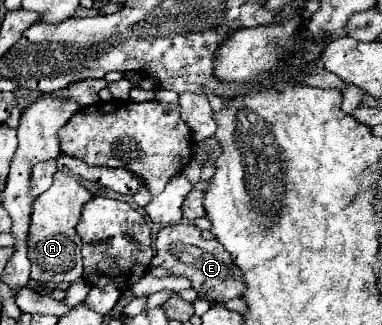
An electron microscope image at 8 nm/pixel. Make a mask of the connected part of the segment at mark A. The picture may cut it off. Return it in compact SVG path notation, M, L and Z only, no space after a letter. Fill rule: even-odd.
M54 173L54 185L42 193L34 205L32 205L32 223L30 223L30 235L28 235L28 259L32 261L32 279L34 281L66 281L72 283L78 277L82 277L82 257L80 247L82 241L76 235L76 223L80 219L82 207L86 201L90 201L94 195L82 187L82 183L64 173Z

